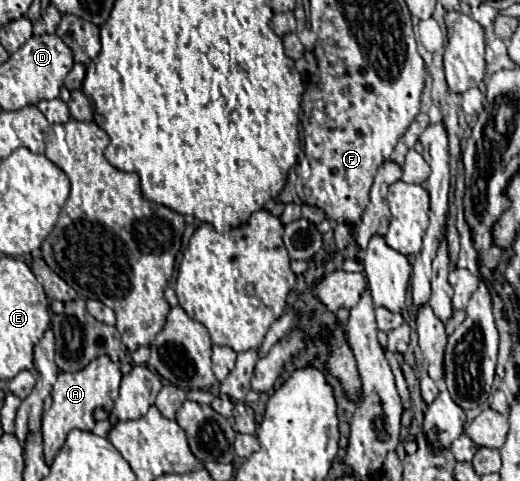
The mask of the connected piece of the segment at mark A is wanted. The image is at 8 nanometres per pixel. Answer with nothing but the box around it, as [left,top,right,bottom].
[42,358,122,464]

